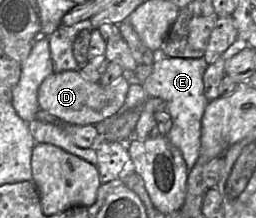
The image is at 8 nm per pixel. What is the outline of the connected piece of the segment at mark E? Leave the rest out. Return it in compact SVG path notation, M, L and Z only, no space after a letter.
M157 54L151 75L143 84L148 97L158 97L165 101L165 111L172 119L172 127L166 135L177 147L185 160L188 170L193 168L200 155L201 121L210 101L204 95L203 74L208 63L201 58L173 58Z

